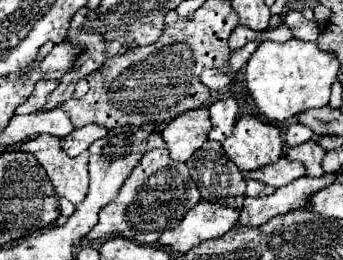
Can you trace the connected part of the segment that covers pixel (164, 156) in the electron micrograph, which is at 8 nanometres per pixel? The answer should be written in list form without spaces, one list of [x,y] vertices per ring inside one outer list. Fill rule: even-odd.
[[[165,148],[149,150],[139,160],[139,166],[133,168],[131,176],[127,178],[127,184],[123,184],[119,196],[99,212],[97,226],[85,236],[87,240],[103,240],[111,236],[129,238],[141,244],[155,244],[157,236],[141,236],[163,230],[175,228],[179,220],[201,200],[199,190],[195,188],[195,182],[189,178],[189,170],[183,162],[171,160],[169,152]]]

